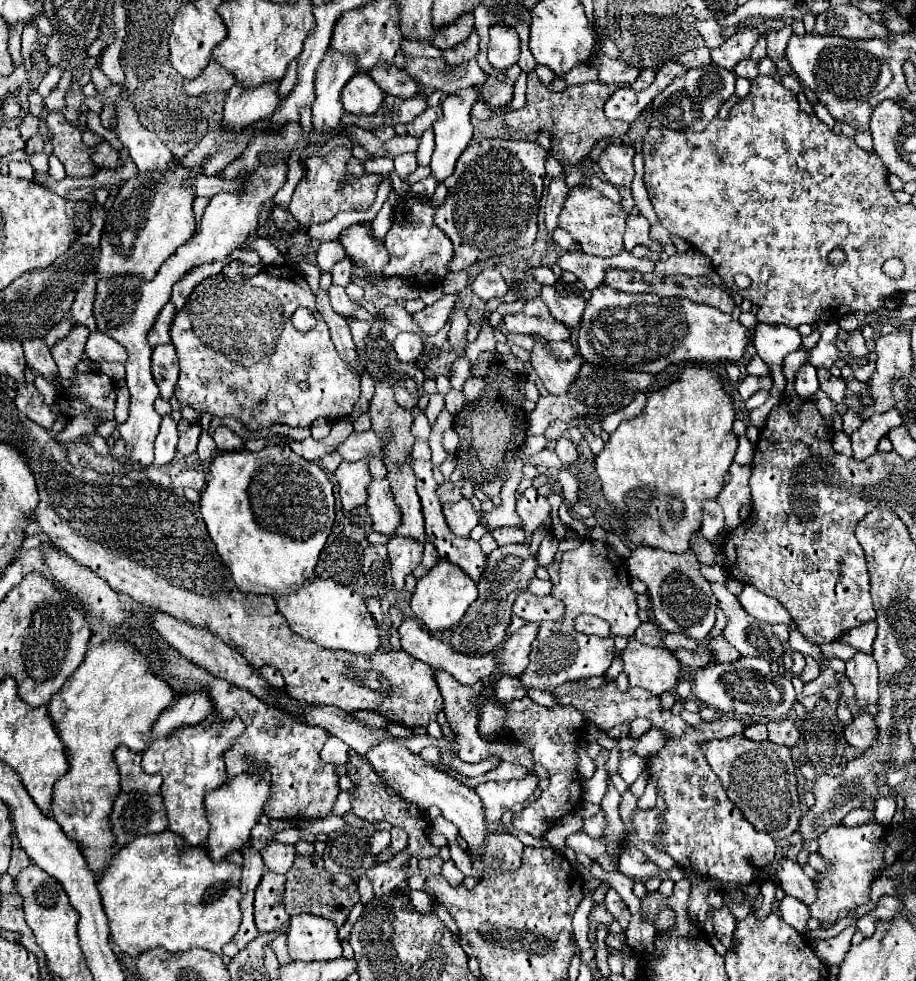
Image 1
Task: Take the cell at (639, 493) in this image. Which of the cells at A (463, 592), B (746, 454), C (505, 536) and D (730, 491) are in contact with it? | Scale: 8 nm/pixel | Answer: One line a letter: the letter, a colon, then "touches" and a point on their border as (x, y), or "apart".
A: apart
B: touches (737, 448)
C: apart
D: touches (721, 490)

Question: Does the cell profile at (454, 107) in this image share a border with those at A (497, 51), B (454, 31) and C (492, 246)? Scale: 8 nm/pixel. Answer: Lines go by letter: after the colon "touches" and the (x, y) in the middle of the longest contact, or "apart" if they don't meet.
A: apart
B: apart
C: touches (455, 163)

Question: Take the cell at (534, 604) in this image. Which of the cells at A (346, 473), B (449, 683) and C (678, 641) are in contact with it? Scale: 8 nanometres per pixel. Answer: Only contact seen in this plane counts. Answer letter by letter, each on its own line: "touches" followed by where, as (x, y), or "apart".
A: apart
B: apart
C: apart

